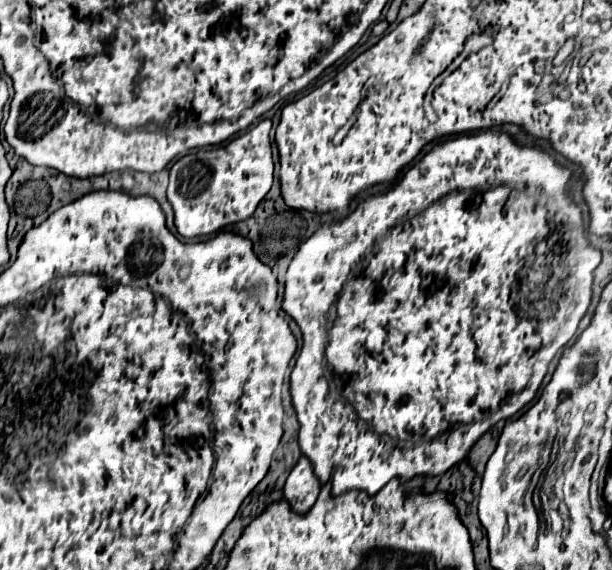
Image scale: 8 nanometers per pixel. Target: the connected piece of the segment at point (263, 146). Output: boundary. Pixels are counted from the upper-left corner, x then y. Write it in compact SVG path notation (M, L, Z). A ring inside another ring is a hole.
M263 119L248 132L234 138L230 144L214 150L198 150L184 158L180 158L170 170L170 184L168 184L168 202L174 208L176 220L174 226L180 236L196 238L220 232L224 226L242 222L250 218L260 204L260 200L268 194L274 182L274 162L272 162L272 144L270 144L271 119Z

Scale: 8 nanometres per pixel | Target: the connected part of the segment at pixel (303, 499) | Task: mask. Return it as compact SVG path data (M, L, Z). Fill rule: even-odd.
M302 456L284 484L284 498L294 512L306 514L314 506L318 492L320 492L320 482L314 476L308 458Z

